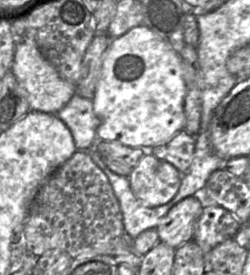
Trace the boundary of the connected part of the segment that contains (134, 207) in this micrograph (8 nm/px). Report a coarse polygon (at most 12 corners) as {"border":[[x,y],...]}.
{"border":[[94,146],[88,152],[105,173],[122,211],[125,231],[134,239],[156,229],[170,201],[144,206],[128,177],[112,172]]}

